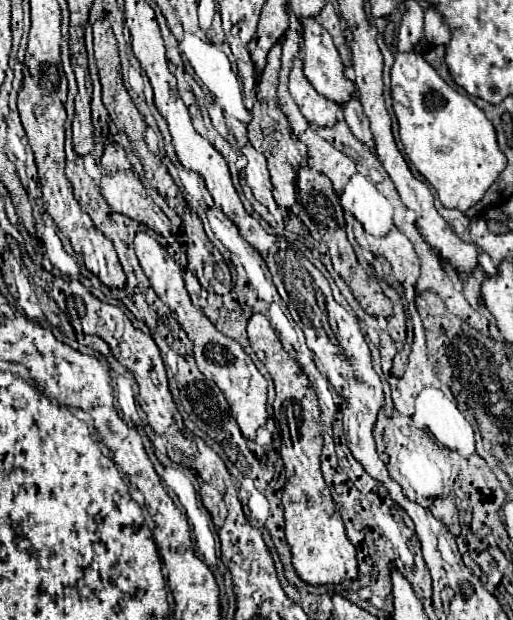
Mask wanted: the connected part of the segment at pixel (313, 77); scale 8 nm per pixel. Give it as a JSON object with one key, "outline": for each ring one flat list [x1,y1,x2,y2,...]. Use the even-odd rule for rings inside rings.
{"outline":[[302,19,302,29,304,29,304,35,302,35,302,41,300,41,300,49,304,51,304,75,308,77,308,81,312,83,312,87,324,95,326,99,338,103,338,105,344,105,352,99,352,93,356,91,354,83,350,79,344,77,344,63,338,55,338,49,336,45,332,43,332,37,330,33,316,21,316,19]]}

